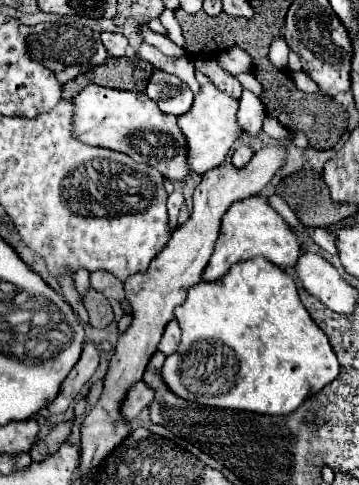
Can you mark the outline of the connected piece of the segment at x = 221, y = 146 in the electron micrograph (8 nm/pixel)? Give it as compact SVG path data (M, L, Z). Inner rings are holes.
M197 72L195 78L201 84L203 94L199 94L195 98L191 110L185 112L183 116L179 116L177 122L179 122L181 134L187 140L187 144L185 144L187 146L187 166L193 174L203 176L207 170L221 166L229 148L235 144L235 140L241 134L241 128L235 122L235 112L239 108L239 102L233 100L231 96L227 96L225 92L219 92L203 74Z

